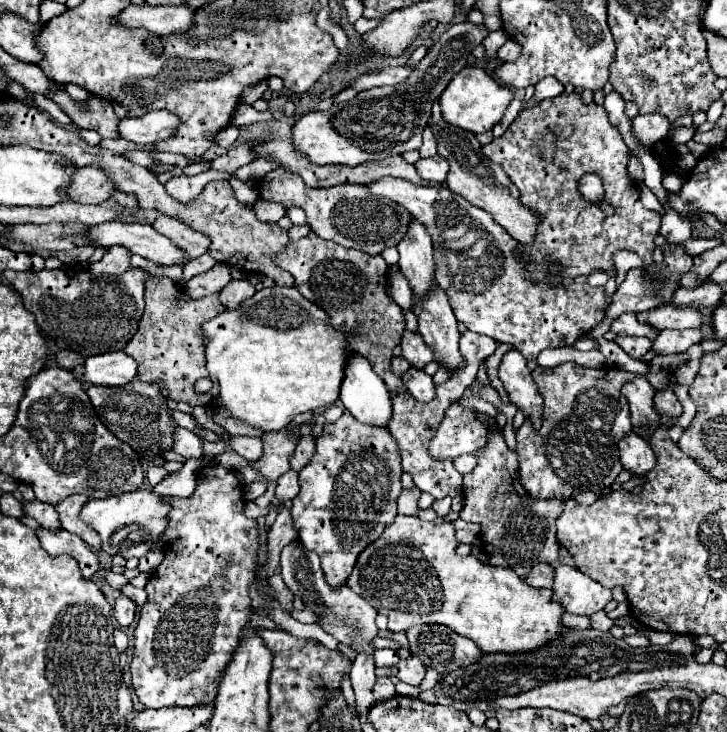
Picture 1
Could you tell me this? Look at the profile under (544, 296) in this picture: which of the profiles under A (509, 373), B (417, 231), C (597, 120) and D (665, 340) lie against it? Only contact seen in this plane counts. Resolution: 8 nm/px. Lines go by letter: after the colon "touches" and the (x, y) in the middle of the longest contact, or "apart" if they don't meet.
A: touches (520, 354)
B: touches (432, 247)
C: touches (539, 278)
D: apart

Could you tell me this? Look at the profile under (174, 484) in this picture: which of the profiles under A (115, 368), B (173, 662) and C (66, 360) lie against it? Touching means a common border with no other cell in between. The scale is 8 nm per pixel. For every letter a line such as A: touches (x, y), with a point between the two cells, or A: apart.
A: apart
B: touches (193, 490)
C: apart

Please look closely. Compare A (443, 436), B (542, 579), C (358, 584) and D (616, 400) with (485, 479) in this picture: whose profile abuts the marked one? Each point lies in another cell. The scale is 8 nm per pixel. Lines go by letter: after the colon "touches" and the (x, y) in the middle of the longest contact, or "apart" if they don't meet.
A: touches (487, 434)
B: touches (536, 565)
C: touches (507, 568)
D: touches (545, 498)

